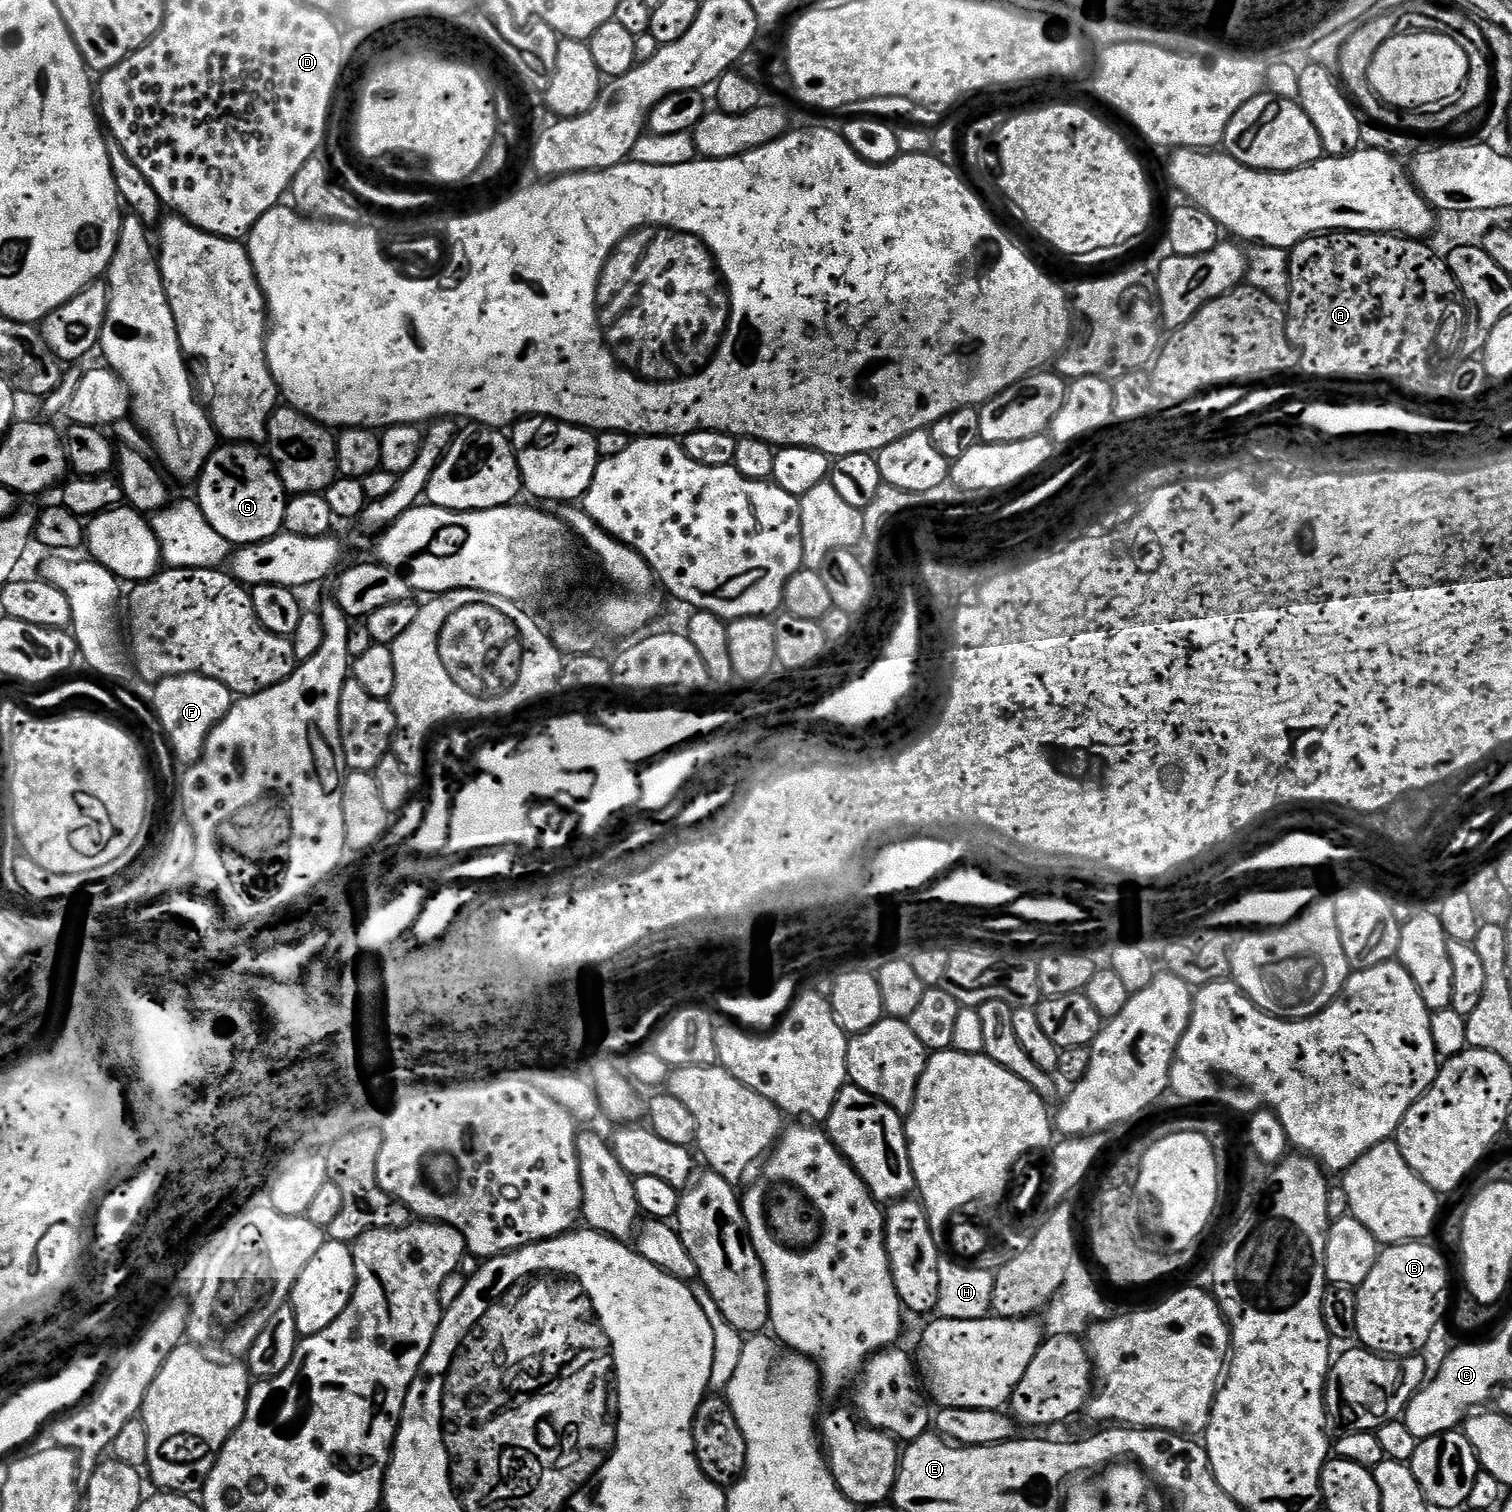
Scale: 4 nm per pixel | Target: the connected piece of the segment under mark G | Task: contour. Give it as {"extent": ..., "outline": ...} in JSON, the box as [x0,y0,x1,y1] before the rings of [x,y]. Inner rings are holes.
{"extent":[194,443,290,546],"outline":[[[221,443],[210,454],[206,466],[199,474],[196,486],[194,496],[206,522],[210,522],[210,526],[214,526],[214,530],[218,530],[218,534],[222,534],[222,538],[226,538],[234,546],[257,544],[269,540],[271,536],[281,535],[290,496],[284,490],[284,483],[280,481],[276,465],[257,445]]]}

